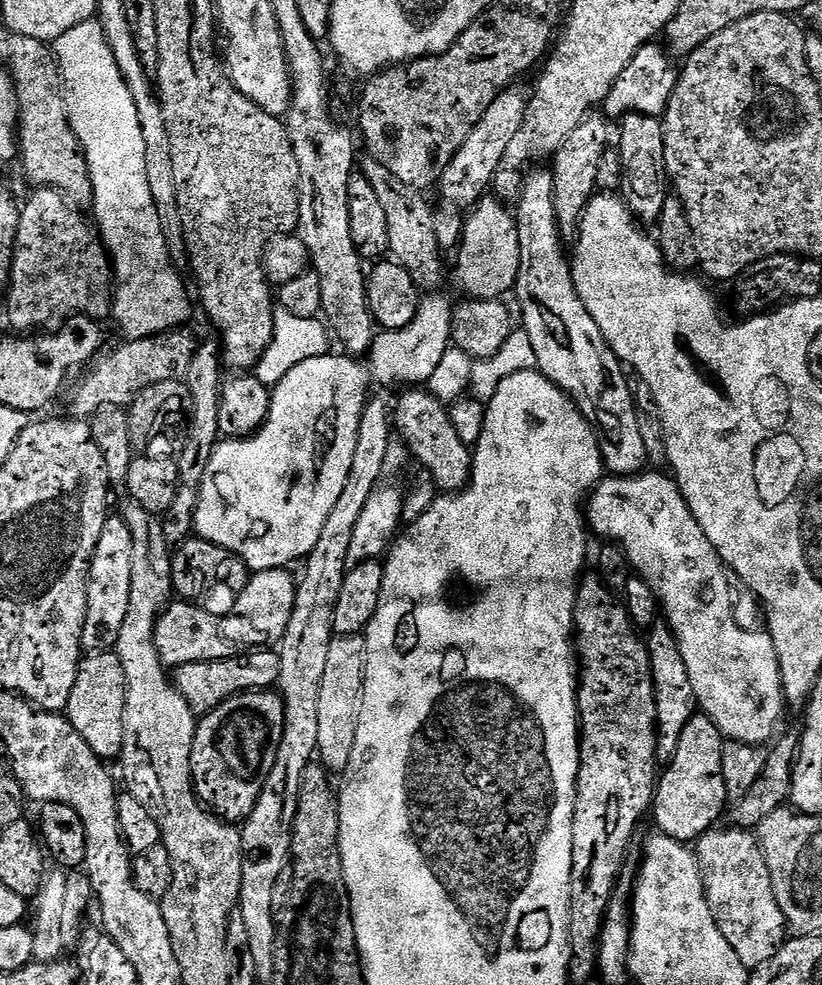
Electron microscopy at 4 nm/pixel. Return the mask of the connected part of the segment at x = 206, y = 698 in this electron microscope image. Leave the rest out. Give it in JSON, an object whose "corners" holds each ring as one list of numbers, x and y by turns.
{"corners":[[260,646,252,650,256,652,248,652,245,656,237,655,227,660,181,664,174,672,176,689,184,695,192,711,197,714,213,712,223,700,237,696,240,692,271,689,280,679,278,674,280,653,273,649,271,652,270,649,268,646]]}

